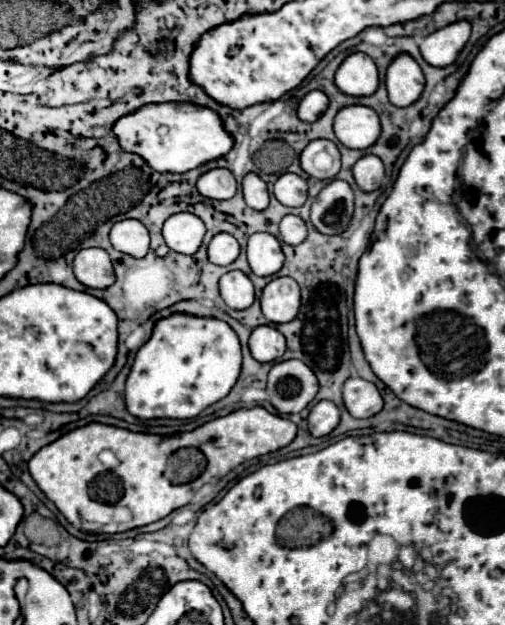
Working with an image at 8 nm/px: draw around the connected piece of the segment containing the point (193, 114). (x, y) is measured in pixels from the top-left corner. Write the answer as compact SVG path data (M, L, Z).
M193 103L143 105L119 117L113 125L113 133L123 151L137 153L159 173L185 173L211 159L223 157L233 147L233 137L225 133L219 115Z

